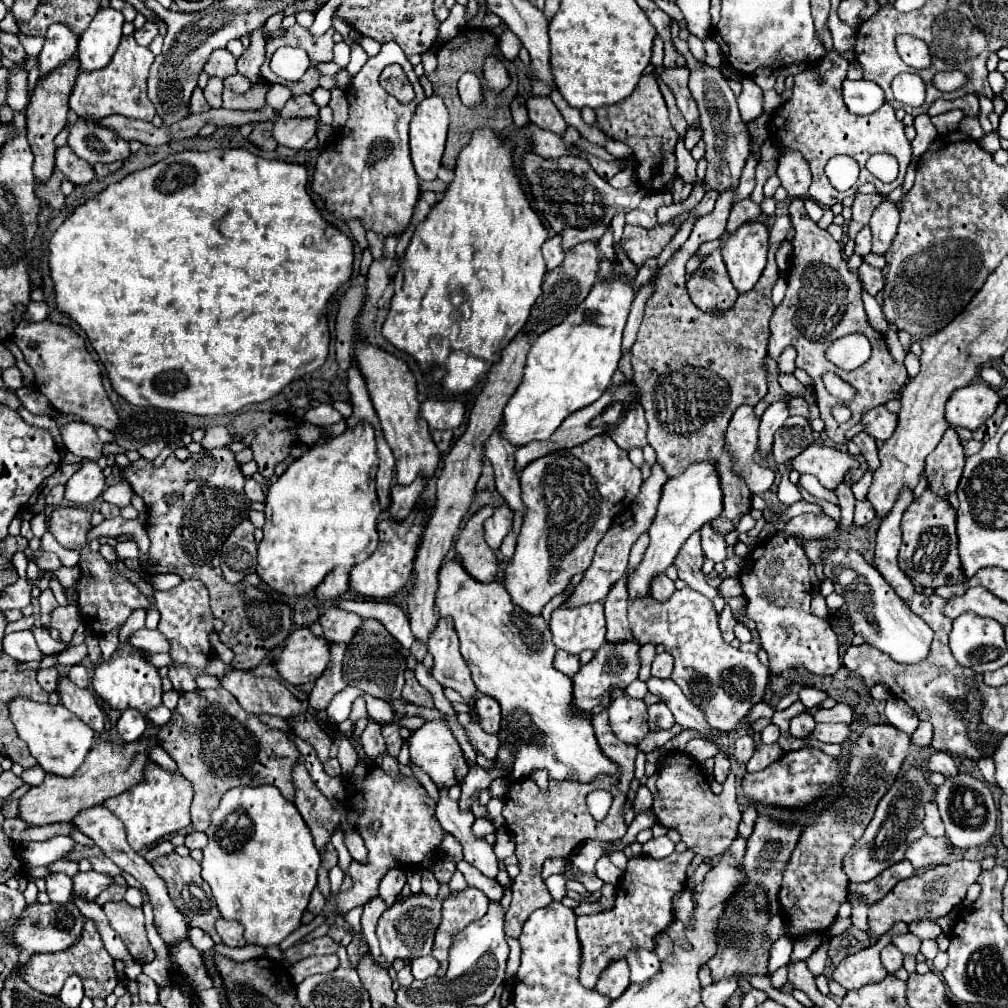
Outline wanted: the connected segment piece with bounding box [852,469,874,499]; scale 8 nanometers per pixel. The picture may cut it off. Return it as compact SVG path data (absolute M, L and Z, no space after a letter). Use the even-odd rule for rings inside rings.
M868 469L864 473L864 477L856 485L852 485L852 493L854 493L856 499L866 499L866 493L868 493L870 483L872 483L872 475L874 475L874 469Z

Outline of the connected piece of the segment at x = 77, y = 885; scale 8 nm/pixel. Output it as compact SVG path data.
M98 871L78 873L72 881L74 881L74 895L84 895L86 899L96 899L102 891L106 891L114 883L114 879L108 873Z

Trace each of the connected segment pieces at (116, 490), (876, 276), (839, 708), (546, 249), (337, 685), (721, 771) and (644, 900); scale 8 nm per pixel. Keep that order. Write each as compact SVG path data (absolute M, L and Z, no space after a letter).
M116 483L116 485L110 485L102 497L104 497L104 501L108 501L112 505L126 507L126 505L130 505L130 493L132 493L132 489L126 483Z
M870 267L870 277L868 277L868 279L862 279L862 275L860 275L860 281L864 283L864 289L866 289L870 295L876 295L876 293L882 291L882 287L884 287L882 271L876 269L876 267Z
M838 703L836 707L832 709L820 709L816 715L814 715L816 723L854 723L856 721L856 711L852 707L848 707L846 703Z
M554 235L554 237L550 237L550 239L542 245L542 257L544 257L544 261L546 261L546 269L548 269L548 271L556 269L556 265L562 263L564 251L562 251L562 247L560 247L560 237Z
M332 643L330 651L332 651L330 665L324 671L324 675L316 681L316 685L308 697L308 711L312 715L316 715L318 711L324 711L328 707L330 699L346 687L344 679L342 679L342 657L344 657L346 647Z
M718 753L714 755L714 769L716 769L716 781L724 783L728 769L730 769L730 757L726 753Z
M686 849L684 853L672 853L666 859L652 859L648 855L638 855L628 859L624 877L616 885L616 905L604 913L580 915L578 937L584 945L584 961L580 969L580 983L588 989L594 989L600 973L614 961L626 959L632 949L654 951L654 939L664 933L672 921L672 899L686 887L686 869L694 853Z

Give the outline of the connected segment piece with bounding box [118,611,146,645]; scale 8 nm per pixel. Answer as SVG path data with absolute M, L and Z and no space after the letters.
M134 611L134 613L128 617L128 621L122 625L122 629L120 629L120 635L118 635L120 645L128 643L128 639L130 639L136 631L144 629L144 625L146 625L146 611Z

